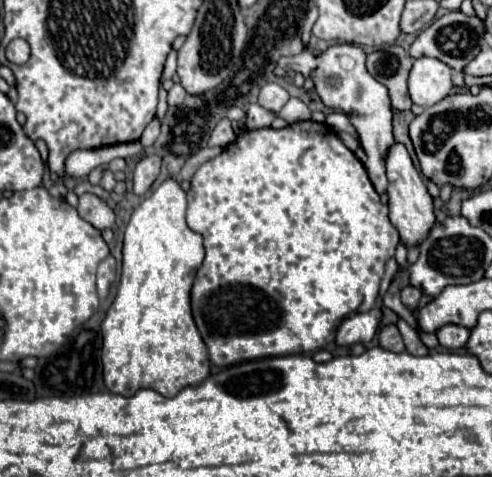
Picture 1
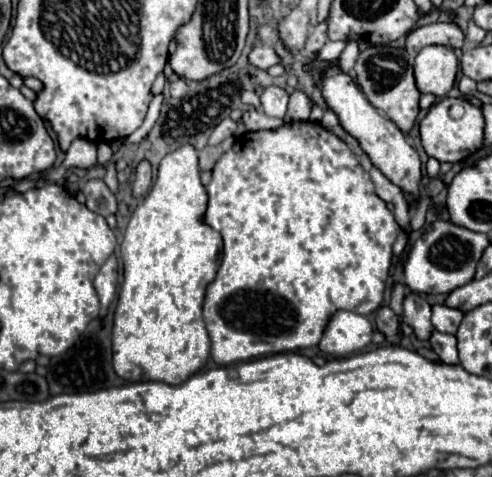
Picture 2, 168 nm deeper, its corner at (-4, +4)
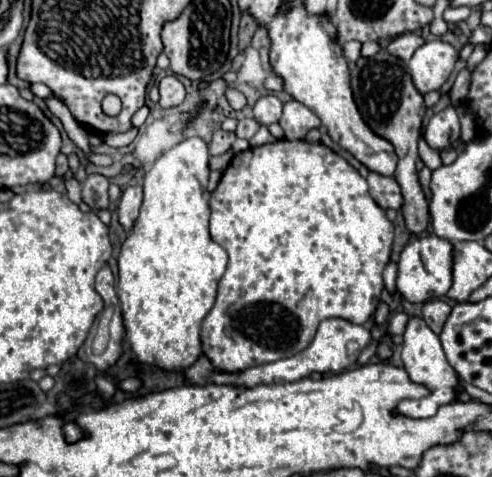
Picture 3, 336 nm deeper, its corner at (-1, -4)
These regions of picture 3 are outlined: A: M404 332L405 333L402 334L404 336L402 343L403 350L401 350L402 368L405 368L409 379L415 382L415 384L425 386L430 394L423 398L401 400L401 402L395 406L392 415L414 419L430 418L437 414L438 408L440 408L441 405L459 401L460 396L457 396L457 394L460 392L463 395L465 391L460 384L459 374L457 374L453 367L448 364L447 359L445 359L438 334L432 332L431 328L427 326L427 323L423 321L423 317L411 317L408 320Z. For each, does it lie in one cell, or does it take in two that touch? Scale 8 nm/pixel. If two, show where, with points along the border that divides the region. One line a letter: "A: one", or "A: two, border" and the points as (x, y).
A: one

